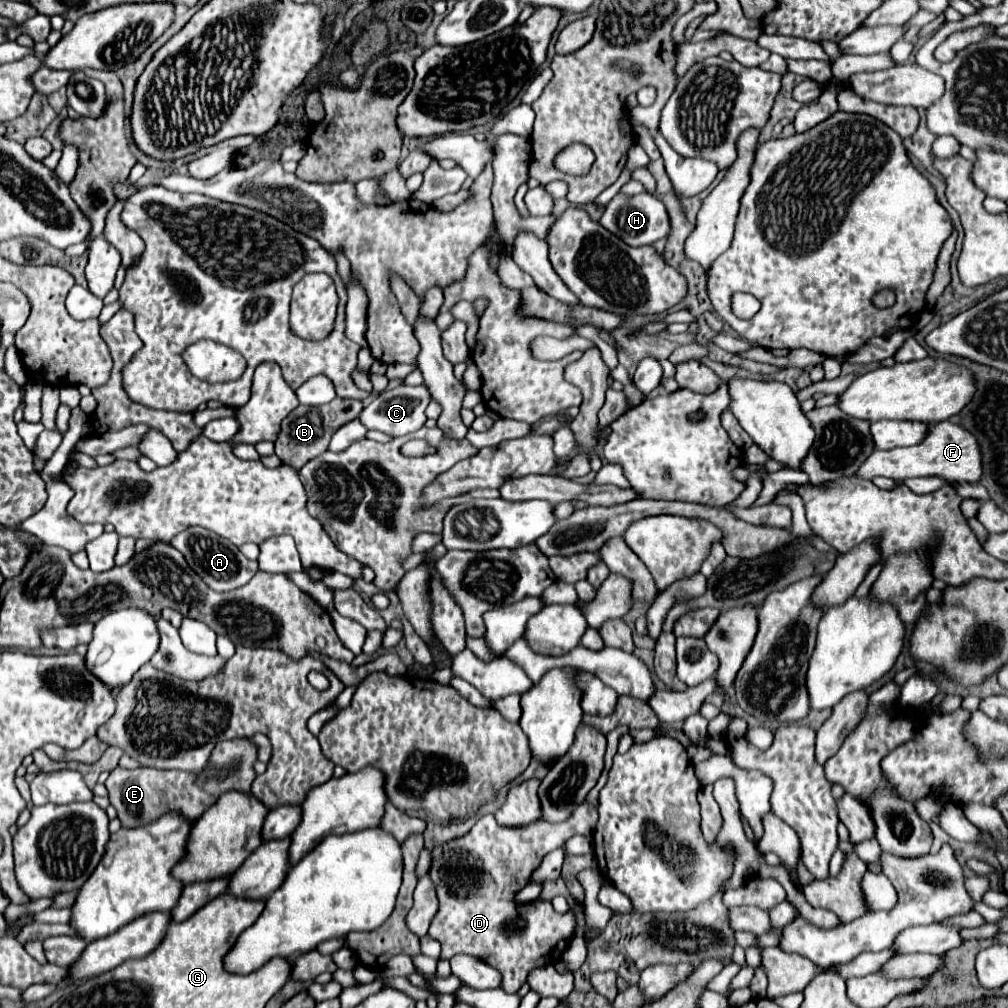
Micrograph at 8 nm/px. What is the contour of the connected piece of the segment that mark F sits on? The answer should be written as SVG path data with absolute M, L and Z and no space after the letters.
M943 420L937 424L931 424L927 430L927 436L923 442L915 446L905 448L893 448L893 450L875 450L857 472L863 478L873 476L887 476L893 480L905 480L913 476L943 476L949 484L953 482L979 482L981 476L981 452L977 450L977 440L973 434L967 434L965 428Z

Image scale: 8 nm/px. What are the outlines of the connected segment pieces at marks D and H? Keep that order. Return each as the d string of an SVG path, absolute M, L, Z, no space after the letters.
M617 726L607 734L604 769L597 786L590 790L581 806L571 814L569 820L561 824L531 822L529 826L501 826L493 814L485 814L477 824L461 838L437 844L433 848L431 878L437 884L439 912L435 914L429 936L441 942L441 958L451 958L455 954L471 954L489 966L501 970L505 992L517 992L531 968L559 962L575 934L575 912L565 914L555 912L549 900L533 900L525 904L515 904L513 896L527 882L531 872L541 864L543 856L551 850L563 846L575 834L591 834L597 826L597 796L617 753L619 738L627 734L627 726Z
M643 192L637 196L623 196L617 194L605 208L605 214L599 220L609 232L617 234L625 244L633 244L633 246L645 246L645 244L653 244L661 238L667 238L671 234L671 224L669 224L669 214L667 208L661 200L657 200L655 196Z

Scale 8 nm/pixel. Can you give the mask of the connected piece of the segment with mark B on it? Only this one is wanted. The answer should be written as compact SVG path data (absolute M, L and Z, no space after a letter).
M335 398L323 406L299 406L299 408L295 408L281 422L281 432L277 434L277 440L275 440L275 454L281 458L283 464L291 466L293 470L303 468L309 460L323 454L329 448L331 436L337 432L337 428L343 426L345 422L357 418L361 414L361 410L363 410L363 404L359 400L349 400L349 398Z

